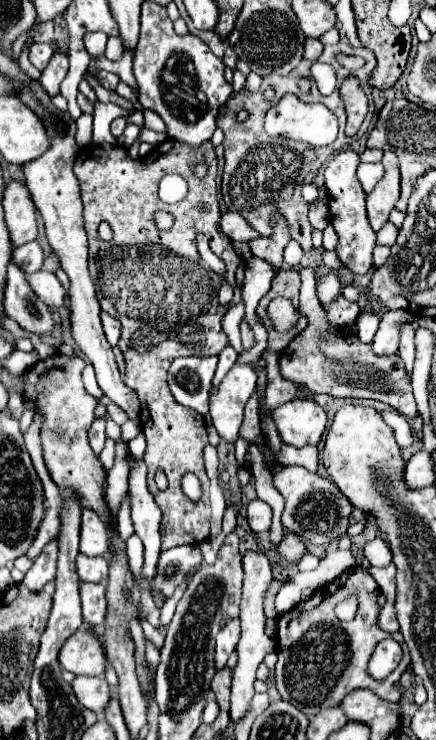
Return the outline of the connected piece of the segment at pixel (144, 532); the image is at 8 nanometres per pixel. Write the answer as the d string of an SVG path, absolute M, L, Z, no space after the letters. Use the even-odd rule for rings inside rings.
M130 458L130 505L135 533L144 542L144 568L142 574L148 582L154 582L160 560L160 518L162 512L154 502L146 486L146 464L134 464Z

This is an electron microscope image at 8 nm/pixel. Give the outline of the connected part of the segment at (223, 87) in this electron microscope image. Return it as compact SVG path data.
M144 2L140 18L140 40L134 52L138 100L164 120L168 138L180 140L190 148L200 148L212 138L218 110L232 94L232 84L224 80L224 62L198 36L178 36L166 8Z

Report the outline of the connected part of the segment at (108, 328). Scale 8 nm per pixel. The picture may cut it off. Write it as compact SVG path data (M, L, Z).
M102 310L102 314L100 314L100 318L102 318L102 326L104 326L104 334L106 334L108 342L110 342L112 346L116 346L116 342L118 342L118 338L120 338L120 322L118 322L116 318L112 318L110 314L106 314L104 310Z

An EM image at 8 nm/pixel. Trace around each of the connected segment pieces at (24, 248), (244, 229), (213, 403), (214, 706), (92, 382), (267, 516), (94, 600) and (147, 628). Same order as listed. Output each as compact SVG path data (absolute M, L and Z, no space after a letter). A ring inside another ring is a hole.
M34 240L34 242L28 242L28 244L22 244L20 248L14 250L14 262L24 268L24 272L36 272L36 270L42 270L42 262L44 262L44 250L42 246Z
M236 212L222 214L220 228L234 242L250 242L250 240L258 238L258 232L240 214L236 214Z
M234 366L222 380L220 392L210 396L210 416L220 438L226 442L238 440L238 430L244 416L244 404L256 390L256 372L252 366Z
M208 698L206 706L201 715L201 722L210 724L216 720L219 714L219 707L215 699Z
M86 364L84 372L82 372L82 380L84 380L84 386L86 386L86 392L88 392L88 394L92 394L92 396L96 396L96 398L102 396L102 390L100 390L100 386L96 384L96 378L94 378L94 368L92 368L92 364Z
M252 500L248 504L248 516L246 518L248 518L252 532L256 532L256 534L268 532L270 524L272 524L272 508L262 500Z
M82 584L80 598L82 598L82 614L84 622L90 626L100 626L106 616L106 600L104 600L106 584Z
M148 621L141 623L145 637L159 650L162 648L165 635L154 628Z

